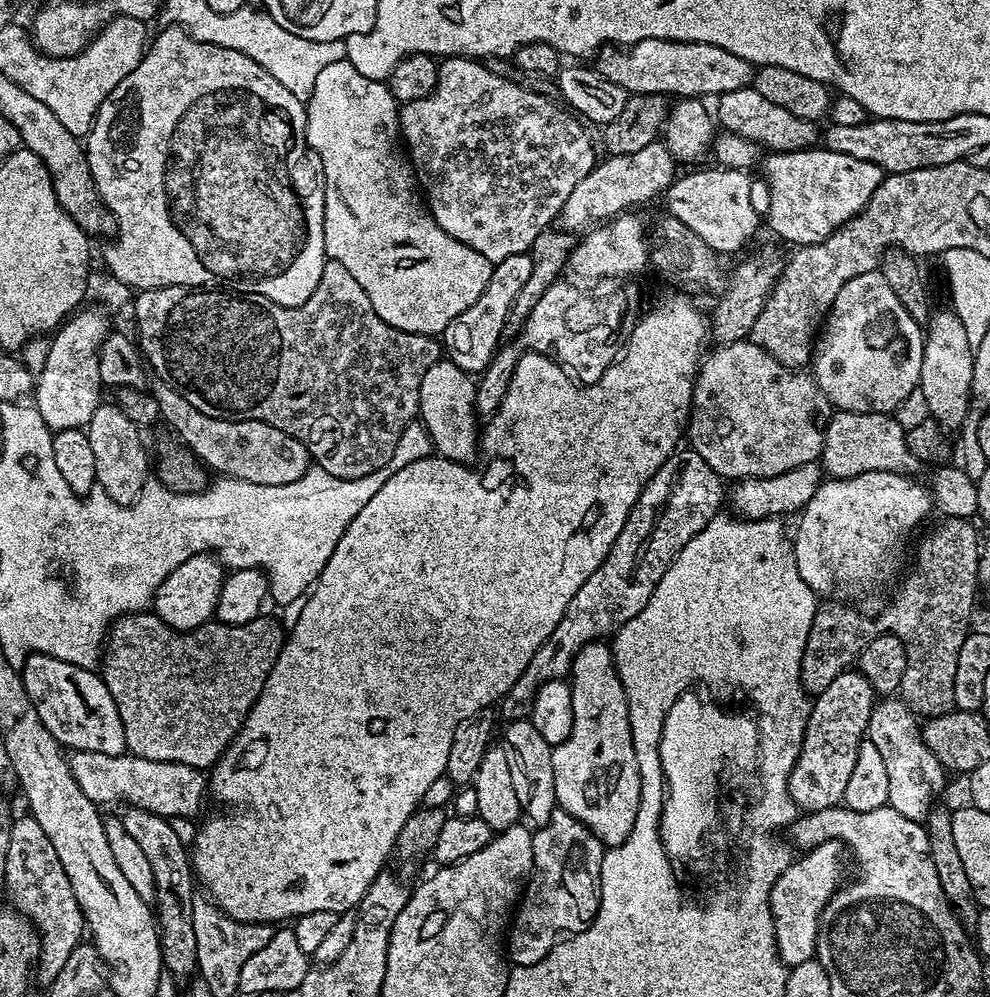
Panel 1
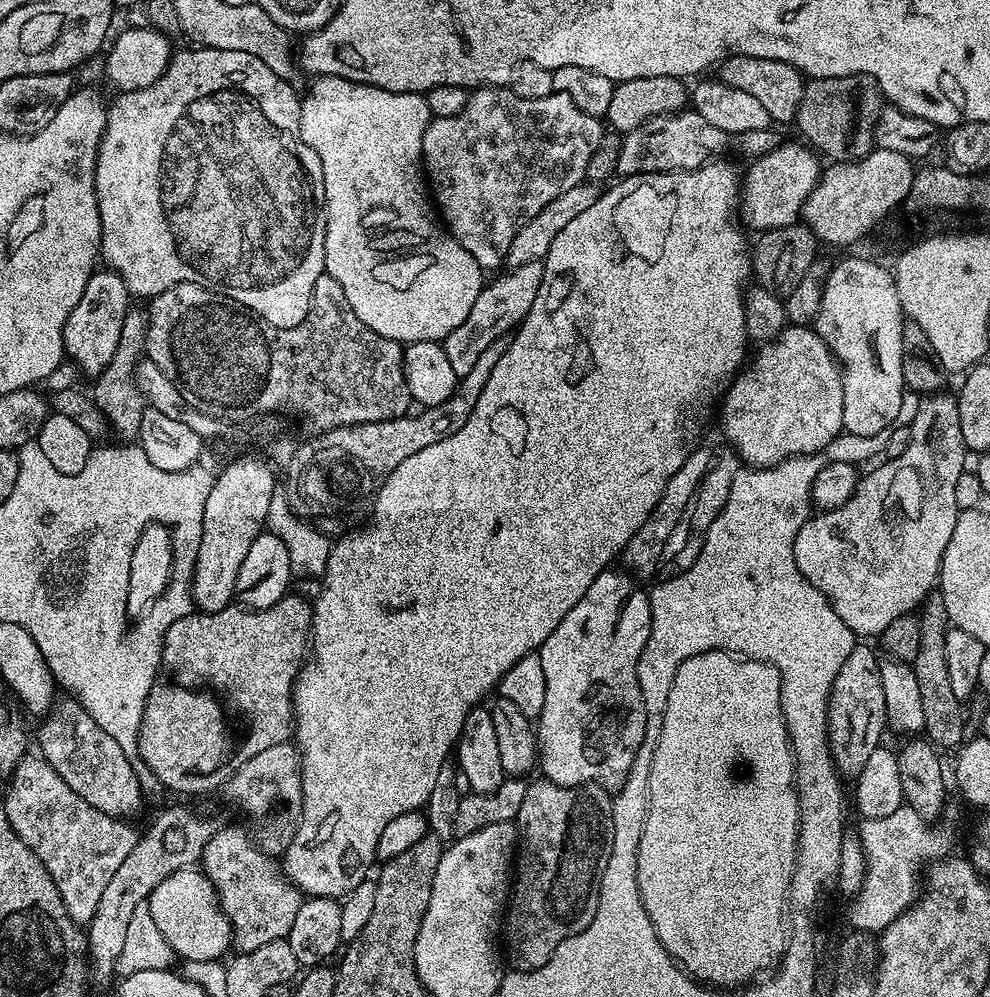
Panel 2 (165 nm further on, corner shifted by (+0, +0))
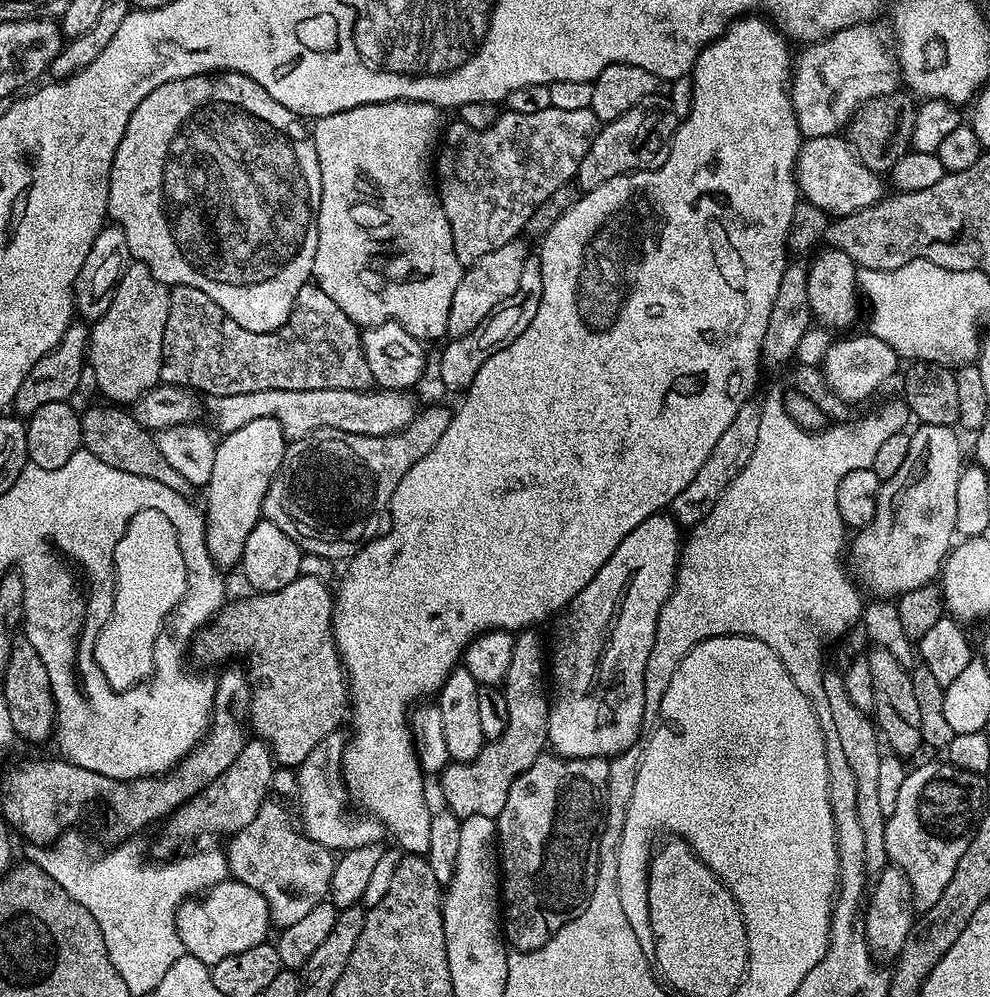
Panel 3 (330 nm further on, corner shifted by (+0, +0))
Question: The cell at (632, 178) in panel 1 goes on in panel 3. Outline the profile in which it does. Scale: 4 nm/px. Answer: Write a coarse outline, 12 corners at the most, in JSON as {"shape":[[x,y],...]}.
{"shape":[[517,238],[464,268],[449,337],[478,327],[514,290],[530,254]]}

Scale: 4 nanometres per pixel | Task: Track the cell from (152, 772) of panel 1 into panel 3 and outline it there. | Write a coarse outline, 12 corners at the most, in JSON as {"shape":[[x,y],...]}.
{"shape":[[346,736],[322,738],[295,769],[304,835],[340,854],[380,844],[384,825],[351,816]]}

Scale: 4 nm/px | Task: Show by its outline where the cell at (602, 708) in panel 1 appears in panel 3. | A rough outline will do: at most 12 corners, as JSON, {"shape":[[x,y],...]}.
{"shape":[[646,518],[559,617],[548,744],[627,752],[681,525]]}

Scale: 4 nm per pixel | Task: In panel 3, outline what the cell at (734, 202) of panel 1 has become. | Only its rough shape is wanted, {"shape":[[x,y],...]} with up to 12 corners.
{"shape":[[843,135],[808,138],[796,187],[833,217],[884,200]]}

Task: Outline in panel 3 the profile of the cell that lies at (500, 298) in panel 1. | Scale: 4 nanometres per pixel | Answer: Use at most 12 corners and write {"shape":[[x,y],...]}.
{"shape":[[529,254],[518,290],[440,352],[441,386],[467,392],[490,354],[530,326],[542,266]]}

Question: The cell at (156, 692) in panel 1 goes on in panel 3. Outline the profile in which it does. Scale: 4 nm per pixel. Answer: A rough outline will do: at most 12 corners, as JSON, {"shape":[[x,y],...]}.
{"shape":[[301,574],[224,607],[190,644],[254,681],[251,731],[300,767],[350,689],[334,592]]}

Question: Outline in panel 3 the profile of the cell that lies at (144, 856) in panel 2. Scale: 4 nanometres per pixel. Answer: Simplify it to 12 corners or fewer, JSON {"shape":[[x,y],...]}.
{"shape":[[249,739],[221,776],[175,810],[176,848],[199,832],[254,822],[277,772],[272,745]]}

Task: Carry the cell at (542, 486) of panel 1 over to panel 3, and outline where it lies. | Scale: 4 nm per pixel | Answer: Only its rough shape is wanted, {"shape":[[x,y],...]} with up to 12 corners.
{"shape":[[700,49],[655,168],[347,561],[349,797],[424,856],[410,709],[563,613],[753,399],[794,56]]}

